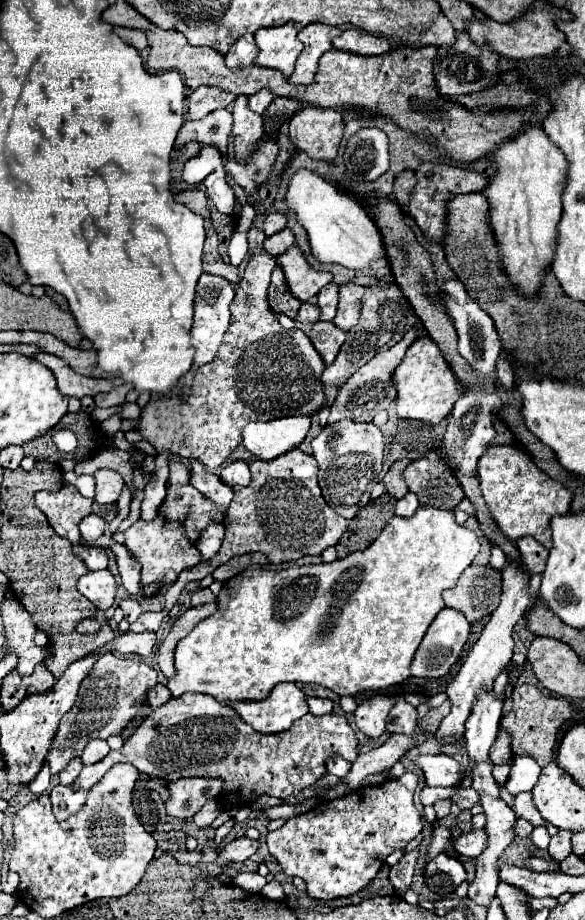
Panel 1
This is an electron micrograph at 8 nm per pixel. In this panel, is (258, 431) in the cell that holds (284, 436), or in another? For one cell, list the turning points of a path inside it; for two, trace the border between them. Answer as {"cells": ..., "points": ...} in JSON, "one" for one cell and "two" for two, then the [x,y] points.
{"cells":"one","points":[[271,432]]}

